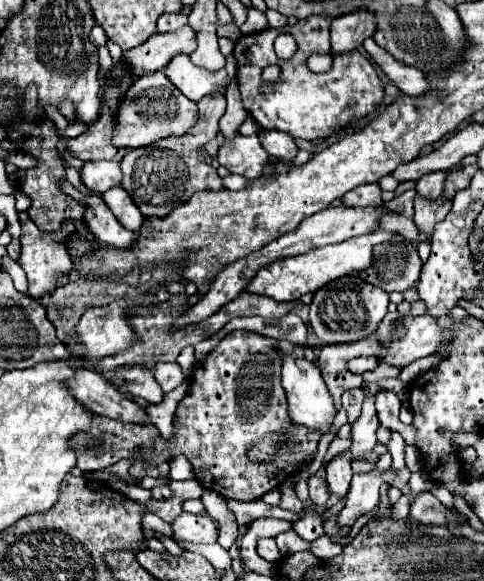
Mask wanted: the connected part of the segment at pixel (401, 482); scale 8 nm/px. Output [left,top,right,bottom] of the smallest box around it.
[336,469,410,537]

